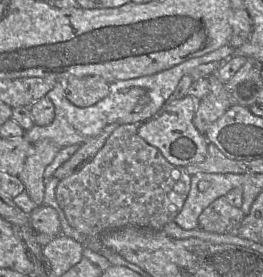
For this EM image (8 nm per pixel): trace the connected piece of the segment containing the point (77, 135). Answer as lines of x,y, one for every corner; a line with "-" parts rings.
227,44
210,53
191,58
156,74
110,83
108,96
89,107
77,107
72,104
65,96
65,84
58,82
46,94
55,107
54,120
47,126
34,125
31,129
25,131
24,138
32,144
40,140
50,140
61,148
75,144
81,145
98,135
106,125
111,123
139,125
154,117
174,92
179,80
184,75
189,74
193,68
201,64
221,61
231,55
234,50
235,48

